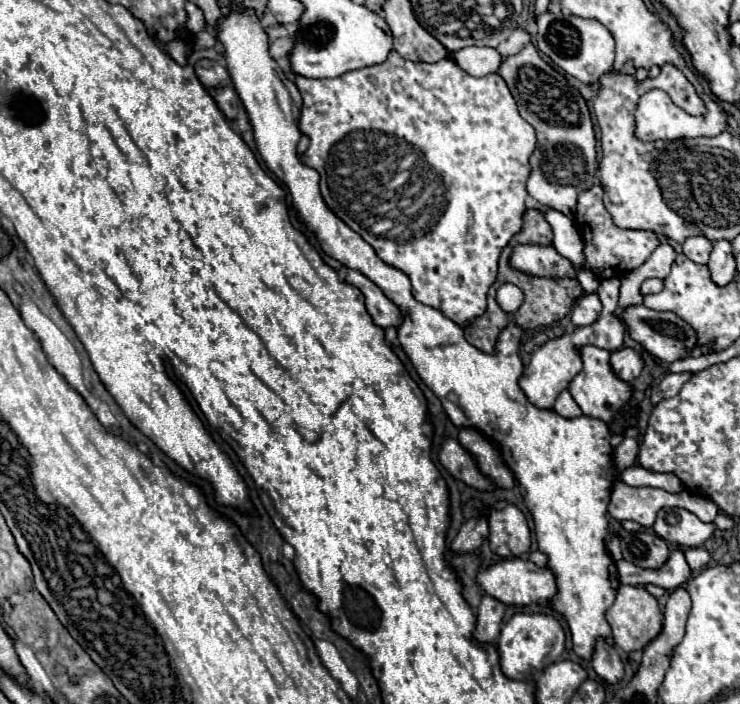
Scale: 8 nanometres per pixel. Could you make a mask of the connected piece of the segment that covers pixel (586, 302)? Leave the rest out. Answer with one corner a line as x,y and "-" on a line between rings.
598,292
584,294
584,296
578,298
578,302
572,308
572,324
574,326
592,324
598,318
600,310
602,310
602,304
600,304
600,298
598,298

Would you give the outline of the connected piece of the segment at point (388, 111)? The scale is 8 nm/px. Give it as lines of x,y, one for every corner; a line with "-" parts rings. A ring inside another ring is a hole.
390,52
386,62
352,70
338,78
312,80
296,76
294,82
304,98
298,128
310,138
302,160
306,166
318,170
326,206
346,226
358,232
386,264
402,270
410,278
412,296
418,302
438,308
460,326
484,314
484,298
494,284
500,252
522,228
530,154
536,142
534,128
518,114
518,106
504,78
500,74
474,78
452,58
426,64
410,62
398,52
-
418,152
422,152
428,166
442,178
442,196
422,194
420,188
416,194
414,184
408,188
392,188
394,174
410,168

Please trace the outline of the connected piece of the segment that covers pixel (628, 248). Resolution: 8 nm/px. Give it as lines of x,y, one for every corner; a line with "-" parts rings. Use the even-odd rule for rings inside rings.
594,184
590,190
582,192
578,196
578,206
576,206
574,220
576,220
576,224
588,224
586,228
582,228
586,264
598,278
604,280
604,278
618,278
618,276
642,266
660,242
658,242
658,236
654,232
618,228
614,224
612,216
608,214
602,196
604,196
604,190
602,190
600,184

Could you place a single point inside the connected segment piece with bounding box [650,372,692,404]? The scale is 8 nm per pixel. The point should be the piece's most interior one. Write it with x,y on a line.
670,386

